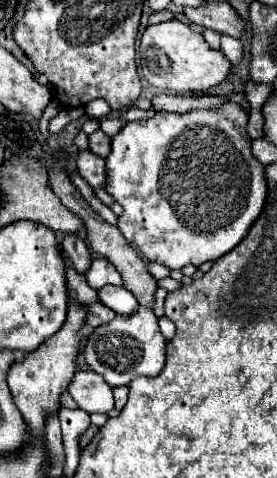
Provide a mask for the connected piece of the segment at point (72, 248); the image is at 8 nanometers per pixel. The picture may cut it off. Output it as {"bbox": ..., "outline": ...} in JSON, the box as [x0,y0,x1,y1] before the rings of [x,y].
{"bbox":[60,235,90,273],"outline":[[[64,235],[64,239],[60,241],[60,249],[66,253],[66,257],[72,261],[72,265],[84,273],[88,267],[90,267],[90,251],[88,251],[88,245],[80,239],[80,237],[74,237],[74,235]]]}

